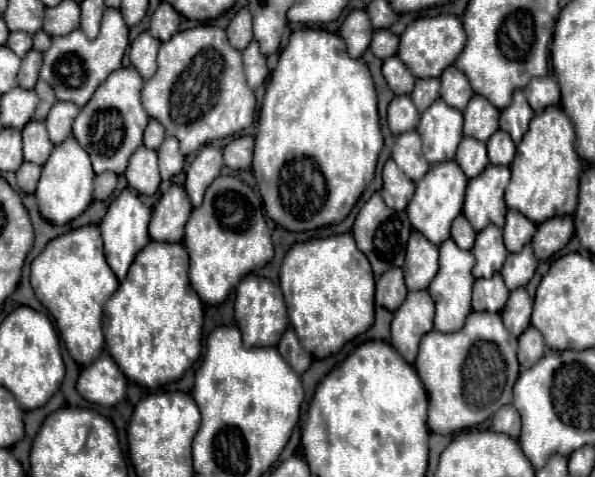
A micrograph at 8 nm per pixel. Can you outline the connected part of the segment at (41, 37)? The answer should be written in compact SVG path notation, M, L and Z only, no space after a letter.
M39 31L33 35L33 49L39 53L45 53L47 47L51 45L51 37L45 31Z

